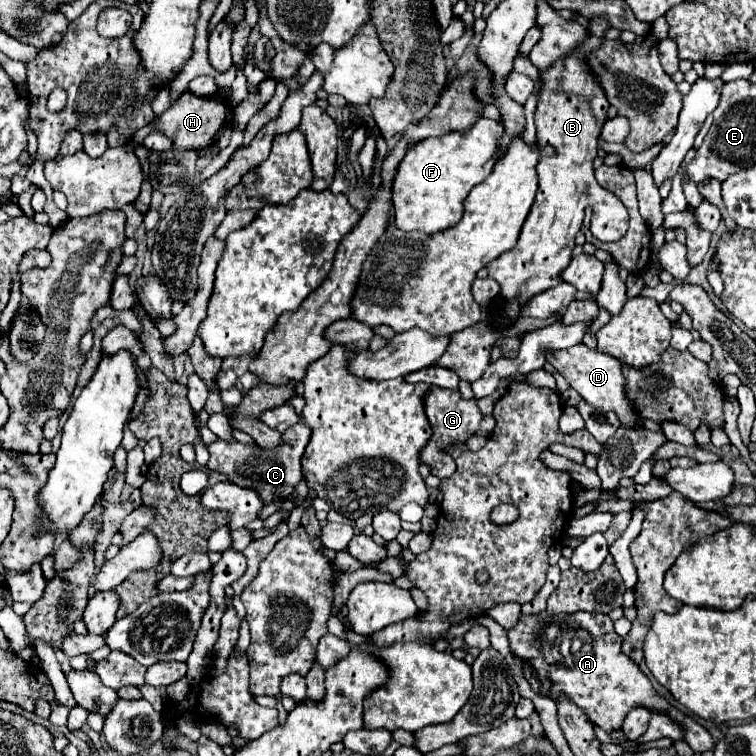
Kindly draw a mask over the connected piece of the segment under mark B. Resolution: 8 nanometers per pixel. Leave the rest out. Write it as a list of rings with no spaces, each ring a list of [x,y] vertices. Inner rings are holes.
[[[592,17],[586,43],[582,43],[578,51],[570,51],[566,59],[558,59],[550,71],[540,71],[542,85],[534,115],[536,145],[554,147],[554,155],[538,159],[538,195],[530,215],[526,217],[518,245],[488,263],[488,273],[500,283],[500,295],[506,301],[520,295],[520,303],[526,303],[534,295],[556,287],[562,281],[560,273],[572,259],[574,237],[582,227],[586,207],[594,209],[590,231],[598,241],[618,241],[628,229],[626,207],[618,201],[618,197],[612,197],[610,191],[598,184],[592,167],[598,149],[598,135],[606,123],[610,103],[602,87],[598,87],[598,79],[586,71],[586,55],[602,45],[608,29],[610,23],[606,19]]]

